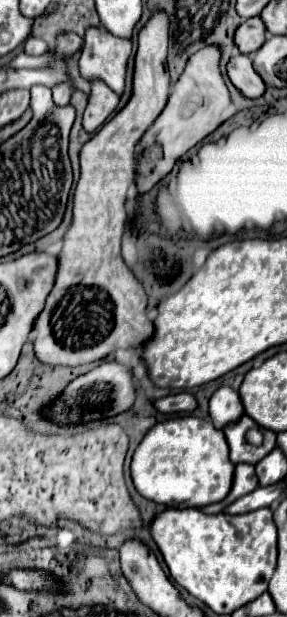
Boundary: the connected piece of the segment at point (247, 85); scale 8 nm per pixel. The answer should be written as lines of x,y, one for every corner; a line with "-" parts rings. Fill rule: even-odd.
238,54
228,60
228,78
246,98
252,98
252,100
260,98
266,90
262,78
256,74
246,54

